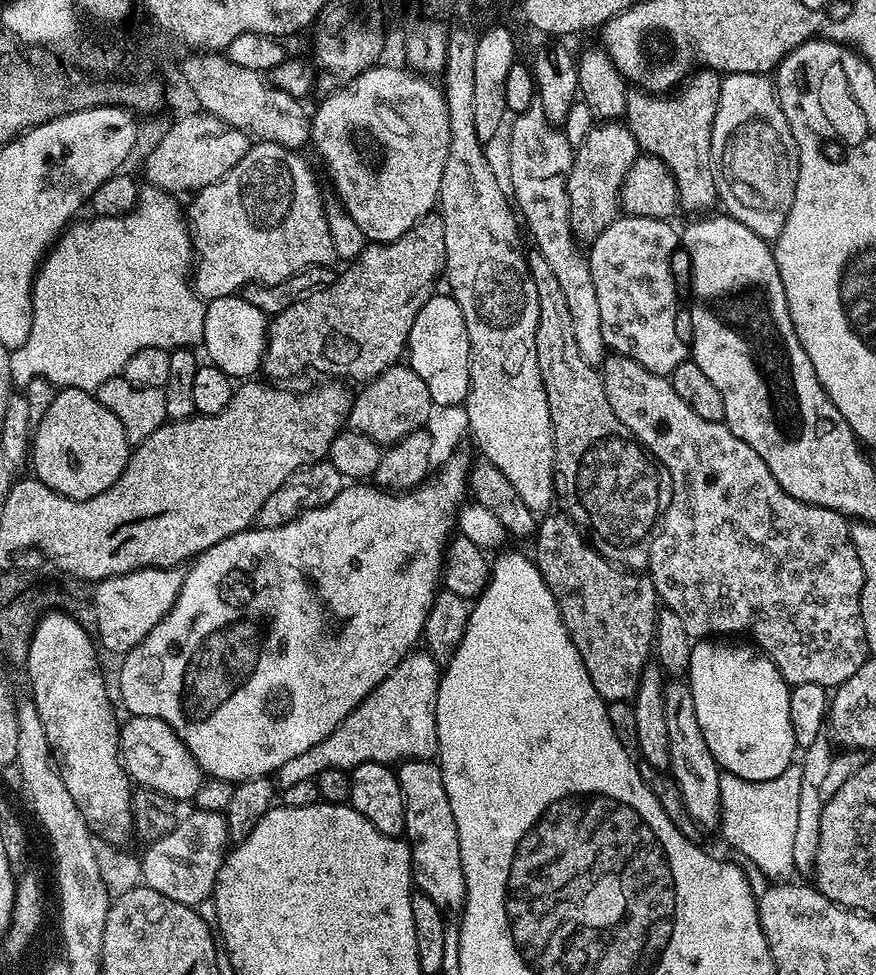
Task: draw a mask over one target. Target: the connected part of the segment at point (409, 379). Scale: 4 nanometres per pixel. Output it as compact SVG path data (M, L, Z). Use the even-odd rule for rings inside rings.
M407 363L391 364L361 388L364 389L357 391L352 401L347 427L373 439L376 444L397 444L403 436L421 431L430 418L433 407L430 390L426 390L426 382L422 382Z

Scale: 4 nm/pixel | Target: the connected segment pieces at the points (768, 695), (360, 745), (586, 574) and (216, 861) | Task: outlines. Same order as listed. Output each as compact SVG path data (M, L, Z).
M700 638L692 645L690 654L690 666L686 677L690 690L694 694L694 714L698 714L698 726L702 726L702 738L706 738L706 746L710 746L710 754L714 754L716 763L720 765L724 772L734 774L743 780L753 780L762 782L763 780L773 780L782 774L782 770L793 767L794 757L797 755L796 739L794 730L790 726L790 686L782 678L782 674L776 669L776 664L755 647L747 648L744 644L727 644L724 638Z
M416 650L411 654L404 657L400 661L395 670L392 671L388 677L379 684L371 694L363 700L362 703L354 709L347 718L345 718L340 725L331 732L325 740L318 742L318 746L310 746L310 750L306 750L306 754L298 754L298 758L290 758L290 762L286 762L283 766L274 773L274 780L281 789L294 786L294 782L306 782L307 780L315 780L318 774L322 774L322 770L330 770L331 768L343 768L345 770L351 770L356 768L359 764L365 764L366 762L378 762L379 764L387 764L389 766L399 765L406 760L432 760L437 755L438 745L436 743L436 699L438 698L438 690L440 689L440 678L442 675L441 665L434 662L434 658L426 650Z
M560 510L545 515L539 521L534 535L535 542L536 565L550 594L554 594L554 602L558 602L562 622L578 654L582 654L582 662L586 666L586 674L590 674L590 682L594 682L594 690L598 690L598 694L605 702L631 701L638 690L640 675L654 652L658 597L651 576L637 574L607 560L597 548L592 547L580 525Z
M192 810L188 817L181 819L161 840L153 840L142 853L140 861L143 872L143 883L149 888L158 890L158 894L166 894L174 902L182 902L199 906L202 901L209 899L213 888L216 887L216 875L224 864L226 849L229 847L228 823L224 820L224 812L201 812Z

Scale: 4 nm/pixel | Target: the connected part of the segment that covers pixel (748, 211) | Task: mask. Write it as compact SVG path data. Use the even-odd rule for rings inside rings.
M729 72L721 79L718 106L714 114L714 130L712 131L712 173L716 179L716 194L722 208L724 204L723 211L727 215L733 216L738 222L742 222L750 230L754 230L754 234L758 234L764 240L775 241L794 202L794 190L798 186L798 174L800 173L800 151L796 149L790 122L786 122L786 114L782 114L782 106L776 97L776 85L767 75L759 72Z

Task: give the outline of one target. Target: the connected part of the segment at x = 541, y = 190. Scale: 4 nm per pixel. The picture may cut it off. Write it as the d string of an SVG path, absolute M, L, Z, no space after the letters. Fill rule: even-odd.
M539 103L532 104L517 115L510 145L511 199L522 217L523 225L525 222L536 242L535 249L546 258L546 262L550 262L550 270L554 270L558 277L582 358L591 364L603 365L606 349L602 338L602 318L598 311L598 294L594 291L594 277L590 274L587 255L572 237L570 230L568 175L572 169L574 146L563 130L548 121Z

